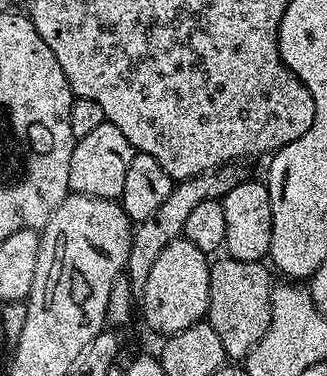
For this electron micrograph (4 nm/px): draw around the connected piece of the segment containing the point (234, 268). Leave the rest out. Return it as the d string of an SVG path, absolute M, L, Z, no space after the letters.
M222 256L209 267L209 312L207 321L215 328L223 344L226 359L244 360L263 339L271 324L272 290L274 279L269 279L270 267L264 261L248 262Z

